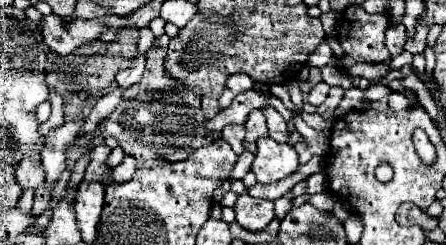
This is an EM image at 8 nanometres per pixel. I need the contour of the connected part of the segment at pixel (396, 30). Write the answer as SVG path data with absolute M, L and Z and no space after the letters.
M397 21L391 23L389 29L387 29L387 33L385 33L385 45L387 45L391 57L395 57L395 55L399 55L403 51L405 41L407 41L405 27L401 23L397 23Z

